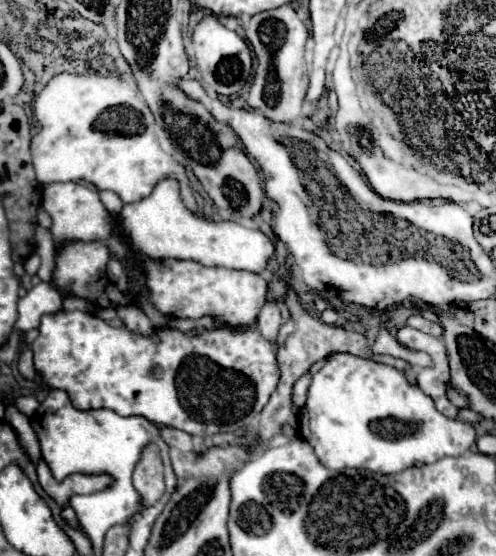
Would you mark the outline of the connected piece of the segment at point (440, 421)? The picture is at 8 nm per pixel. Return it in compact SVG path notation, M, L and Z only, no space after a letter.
M348 352L330 354L324 360L324 366L312 374L306 404L300 410L300 436L314 448L318 460L330 470L364 468L380 474L398 474L416 462L432 464L444 456L460 456L476 442L472 424L450 420L440 414L432 398L428 398L418 386L412 386L402 372Z

